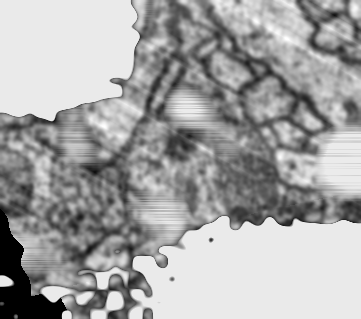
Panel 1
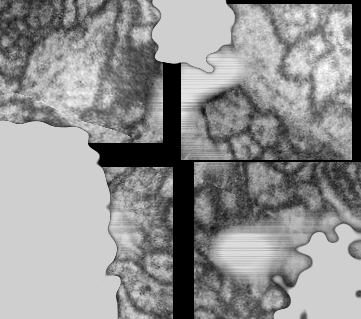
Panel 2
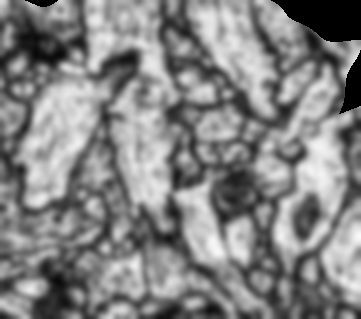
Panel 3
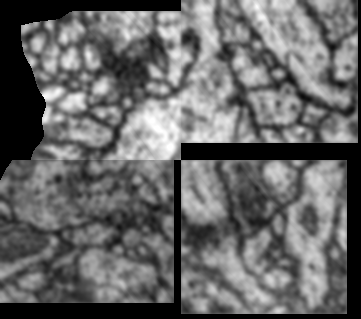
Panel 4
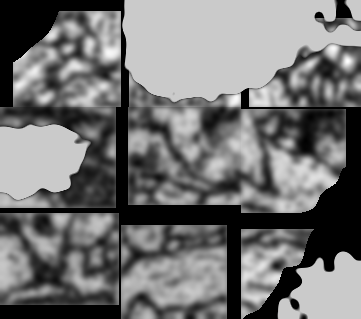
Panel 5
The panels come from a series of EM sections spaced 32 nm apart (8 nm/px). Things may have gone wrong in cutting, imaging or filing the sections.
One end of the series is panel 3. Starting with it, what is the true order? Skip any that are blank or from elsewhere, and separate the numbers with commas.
3, 4, 5, 2, 1

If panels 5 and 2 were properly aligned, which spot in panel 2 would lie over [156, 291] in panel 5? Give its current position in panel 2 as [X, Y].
[270, 63]

